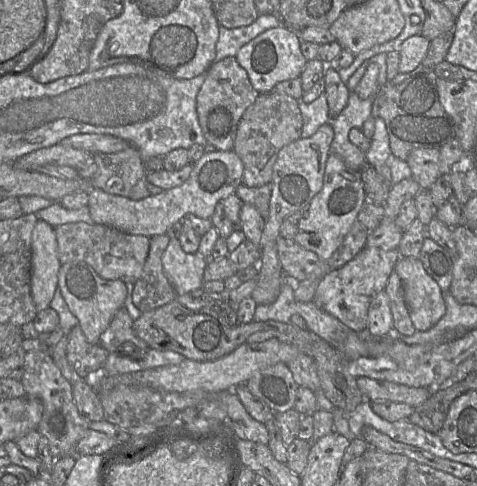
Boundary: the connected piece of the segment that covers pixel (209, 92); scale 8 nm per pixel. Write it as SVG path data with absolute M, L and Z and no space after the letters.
M235 57L213 62L205 74L205 80L196 97L199 124L211 148L233 150L239 120L259 93L251 85L246 70L239 65Z

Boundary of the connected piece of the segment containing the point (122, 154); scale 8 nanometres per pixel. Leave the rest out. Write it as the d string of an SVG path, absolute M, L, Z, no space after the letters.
M129 145L117 153L95 153L97 172L91 186L106 193L129 197L134 186L145 177L145 165L138 150Z

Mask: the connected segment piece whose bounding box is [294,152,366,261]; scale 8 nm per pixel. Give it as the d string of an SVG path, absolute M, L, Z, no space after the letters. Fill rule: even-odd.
M330 152L322 189L312 198L304 217L299 221L294 241L327 261L350 231L365 202L366 195L359 173L350 171L339 156Z

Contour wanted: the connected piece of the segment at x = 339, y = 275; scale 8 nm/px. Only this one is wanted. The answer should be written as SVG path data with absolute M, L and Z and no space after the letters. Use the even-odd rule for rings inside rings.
M365 247L352 260L340 268L330 270L319 280L313 302L352 331L365 332L370 302L377 293L385 289L400 257L398 249L383 250L377 247Z

